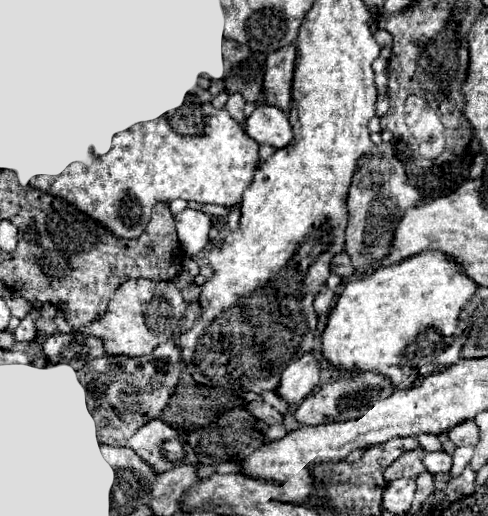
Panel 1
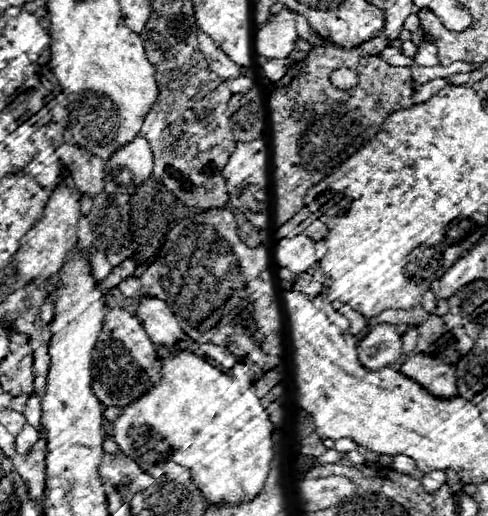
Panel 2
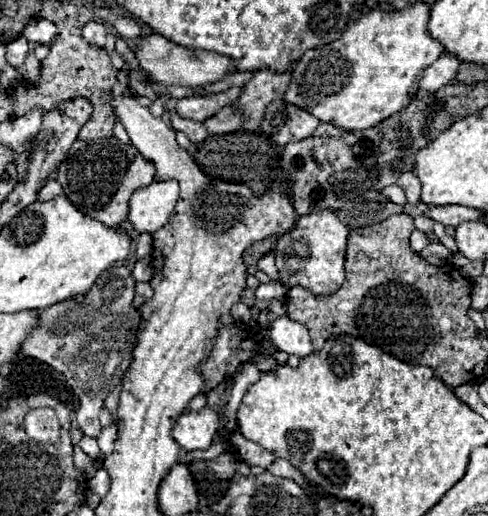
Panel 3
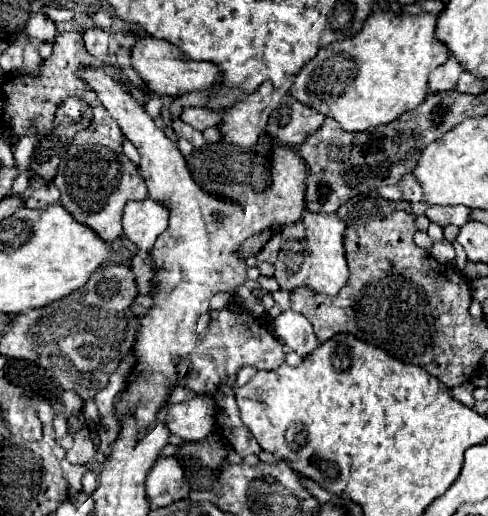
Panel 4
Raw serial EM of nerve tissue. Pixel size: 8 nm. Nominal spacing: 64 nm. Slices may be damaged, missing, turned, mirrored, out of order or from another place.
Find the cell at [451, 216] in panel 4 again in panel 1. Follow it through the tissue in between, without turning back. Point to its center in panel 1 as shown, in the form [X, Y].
[0, 339]

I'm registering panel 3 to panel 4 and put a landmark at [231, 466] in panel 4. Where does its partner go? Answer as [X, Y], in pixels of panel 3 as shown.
[236, 477]

